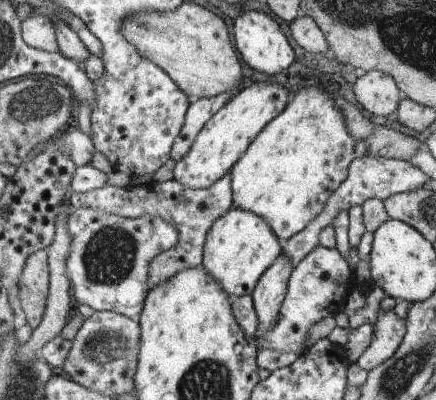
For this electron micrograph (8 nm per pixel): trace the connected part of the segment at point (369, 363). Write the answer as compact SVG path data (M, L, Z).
M393 310L379 311L378 320L374 326L373 340L366 351L356 362L359 368L366 370L376 369L388 361L399 350L404 335L405 320L400 320Z

